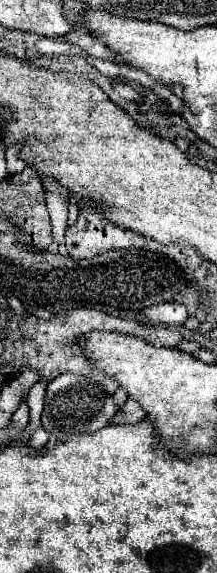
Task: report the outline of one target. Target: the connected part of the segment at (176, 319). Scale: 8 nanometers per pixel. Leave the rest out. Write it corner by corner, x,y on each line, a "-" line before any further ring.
166,302
142,310
142,316
148,318
152,326
182,326
182,322
188,318
188,312
182,304

